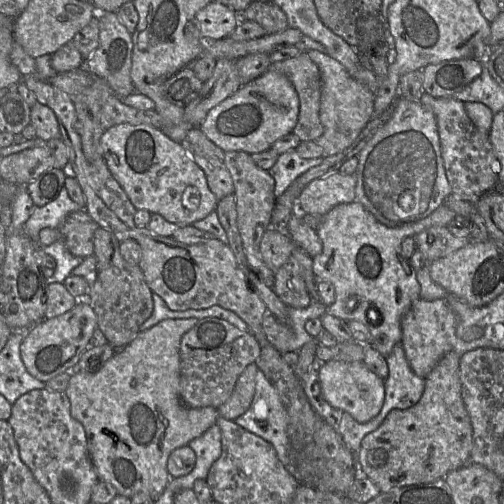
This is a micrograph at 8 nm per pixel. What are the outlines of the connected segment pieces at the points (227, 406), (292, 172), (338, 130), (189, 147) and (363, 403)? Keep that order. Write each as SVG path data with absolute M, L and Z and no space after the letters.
M255 363L249 364L244 369L228 400L217 408L220 416L234 420L249 409L255 394L255 376L258 369Z
M295 149L278 156L277 162L269 170L275 180L275 196L279 198L292 183L310 168L322 163L323 158L305 159Z
M318 50L303 53L315 62L321 75L319 116L323 134L315 142L323 149L324 157L332 156L349 148L373 117L374 93L366 85L354 79L340 62L327 53Z
M199 127L192 128L181 144L204 171L208 186L218 201L225 196L234 195L234 183L225 164L225 152L220 147Z
M334 359L324 362L319 369L319 383L324 399L334 408L349 413L359 423L366 423L375 418L385 400L384 380L363 362Z

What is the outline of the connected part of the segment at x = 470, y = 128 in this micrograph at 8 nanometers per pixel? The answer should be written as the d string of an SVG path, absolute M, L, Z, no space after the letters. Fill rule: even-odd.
M423 93L420 103L435 115L444 167L452 194L472 204L494 190L501 165L494 155L489 133L480 131L469 118L464 102Z

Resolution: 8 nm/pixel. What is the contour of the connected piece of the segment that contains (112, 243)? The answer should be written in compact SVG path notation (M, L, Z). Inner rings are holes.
M103 227L94 233L94 256L97 260L96 274L90 279L85 300L93 307L97 325L115 349L129 344L140 332L141 325L152 315L153 291L148 286L138 264L128 263L120 253L120 241Z

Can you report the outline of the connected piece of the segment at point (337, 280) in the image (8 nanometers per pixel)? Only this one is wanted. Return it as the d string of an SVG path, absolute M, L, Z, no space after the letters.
M357 201L335 206L322 216L316 232L322 241L323 250L313 257L316 278L330 282L335 288L336 299L327 307L327 312L344 321L362 323L373 337L372 347L384 357L388 356L401 341L404 315L421 298L416 271L402 256L402 241L408 236L414 239L414 235L433 226L447 227L456 216L455 211L440 205L422 220L390 228L380 223Z

